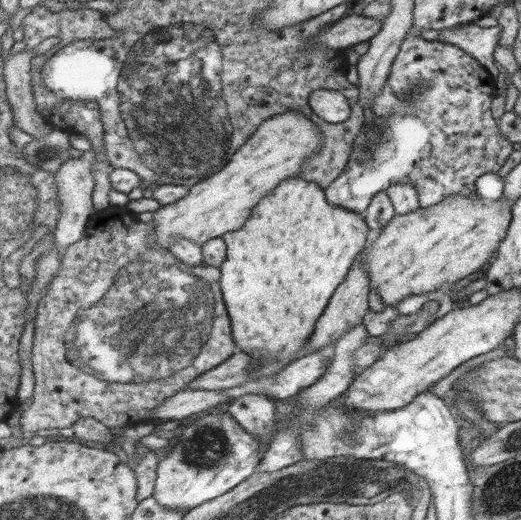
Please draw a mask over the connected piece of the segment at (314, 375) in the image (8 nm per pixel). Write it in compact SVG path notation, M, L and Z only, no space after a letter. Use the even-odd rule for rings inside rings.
M322 348L313 354L301 356L297 362L287 366L277 378L249 380L243 384L243 388L247 393L267 396L275 401L291 399L323 378L329 368L329 361L326 360Z

